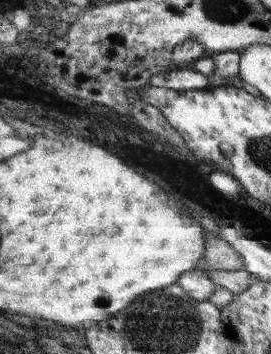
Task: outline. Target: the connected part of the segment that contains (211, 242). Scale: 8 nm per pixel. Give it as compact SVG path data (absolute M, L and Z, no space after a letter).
M202 229L204 234L204 260L211 269L240 270L245 268L245 260L232 244L221 239L218 235Z

